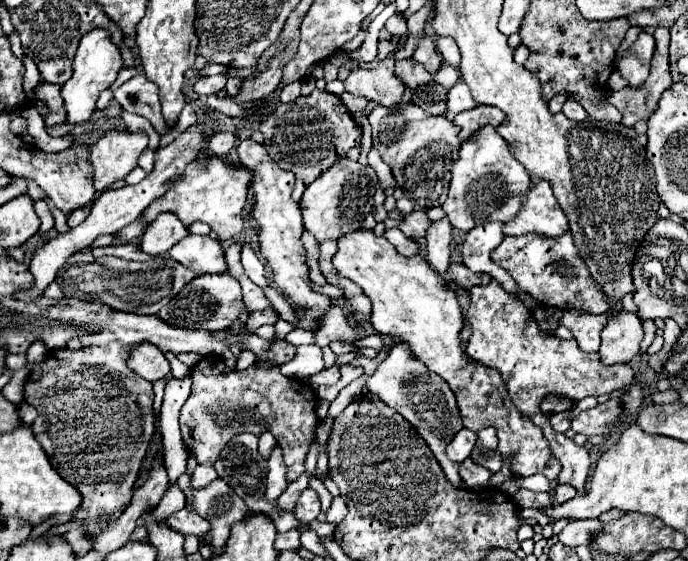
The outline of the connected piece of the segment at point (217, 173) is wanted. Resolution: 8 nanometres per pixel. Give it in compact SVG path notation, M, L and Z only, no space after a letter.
M207 157L207 169L201 167L199 161L193 161L187 165L187 169L183 171L181 179L175 181L173 187L167 189L167 193L159 199L155 199L145 211L143 211L143 219L145 223L153 223L157 215L161 213L175 213L179 217L179 221L189 227L195 221L203 221L207 223L213 231L219 233L219 239L231 239L233 235L243 231L243 207L245 207L245 199L247 199L247 189L249 189L249 181L251 181L251 171L245 167L231 167L227 163L223 163L221 159L213 159Z

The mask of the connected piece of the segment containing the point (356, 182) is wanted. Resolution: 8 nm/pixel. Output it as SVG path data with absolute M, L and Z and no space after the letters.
M349 157L337 161L329 171L325 171L319 179L315 179L301 197L303 223L309 233L315 235L319 243L323 241L339 241L347 231L361 229L365 217L373 211L373 195L377 187L377 173L367 165L351 161Z

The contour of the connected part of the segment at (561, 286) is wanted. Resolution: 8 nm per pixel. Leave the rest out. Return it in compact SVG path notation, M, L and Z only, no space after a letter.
M571 231L559 237L545 237L533 233L527 233L523 237L505 237L503 243L495 247L491 259L499 267L503 267L525 293L529 293L537 303L545 307L555 307L563 311L579 309L593 315L607 313L609 309L603 291L589 275L585 261L577 255Z

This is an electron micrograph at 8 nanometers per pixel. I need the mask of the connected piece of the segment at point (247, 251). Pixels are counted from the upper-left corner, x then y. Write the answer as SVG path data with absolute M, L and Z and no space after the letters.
M243 247L241 263L243 263L243 267L245 267L247 277L249 277L255 285L259 285L261 289L269 287L269 281L267 281L267 277L265 277L265 265L261 263L259 255L257 255L251 247Z

